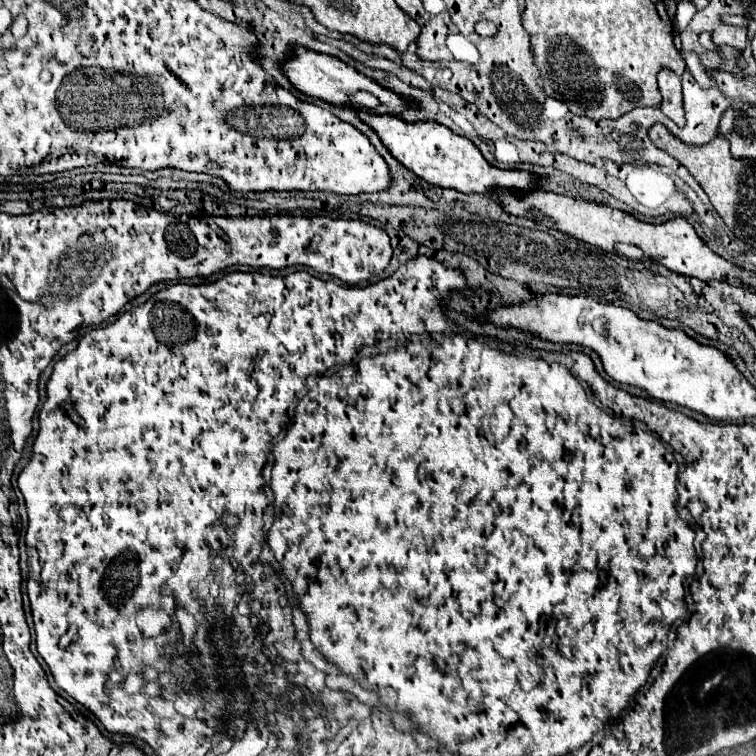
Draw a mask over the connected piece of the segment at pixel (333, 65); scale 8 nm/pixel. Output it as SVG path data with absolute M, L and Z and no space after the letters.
M294 47L292 49L292 59L288 59L288 63L284 63L284 75L286 79L292 83L292 87L296 87L300 93L304 95L310 95L310 97L318 97L318 99L324 99L332 105L338 105L338 107L350 107L350 109L356 109L352 103L350 103L350 95L356 93L356 91L368 91L372 93L376 99L378 99L378 107L374 109L374 113L378 115L400 115L404 109L408 109L408 103L396 95L394 91L390 89L384 89L380 87L376 81L364 77L362 73L358 73L356 69L348 67L346 63L342 63L338 57L332 57L332 55L324 55L324 53L316 53L316 51L308 51L306 47Z

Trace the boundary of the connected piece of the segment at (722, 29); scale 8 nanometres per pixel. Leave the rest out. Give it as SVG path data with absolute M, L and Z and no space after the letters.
M722 23L712 31L712 43L716 47L730 45L730 47L736 47L738 51L744 51L744 47L746 47L746 29Z

